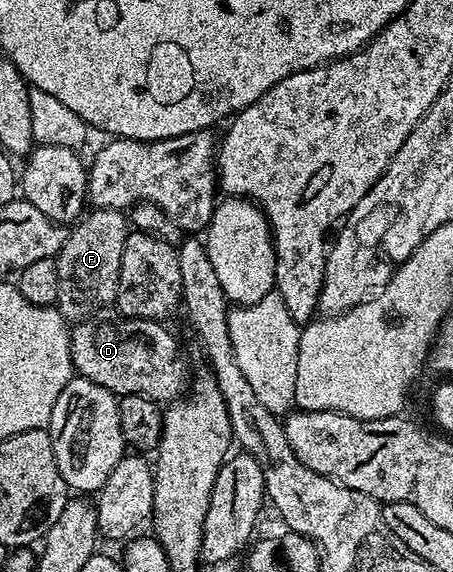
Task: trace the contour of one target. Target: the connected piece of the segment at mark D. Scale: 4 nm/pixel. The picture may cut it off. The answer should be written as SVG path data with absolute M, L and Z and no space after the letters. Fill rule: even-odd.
M132 317L118 320L99 321L96 325L79 325L71 329L71 357L74 372L116 395L136 393L142 397L150 397L156 403L170 403L184 396L189 385L187 365L183 362L183 353L179 350L178 341L166 329L168 326L161 321L146 321Z

